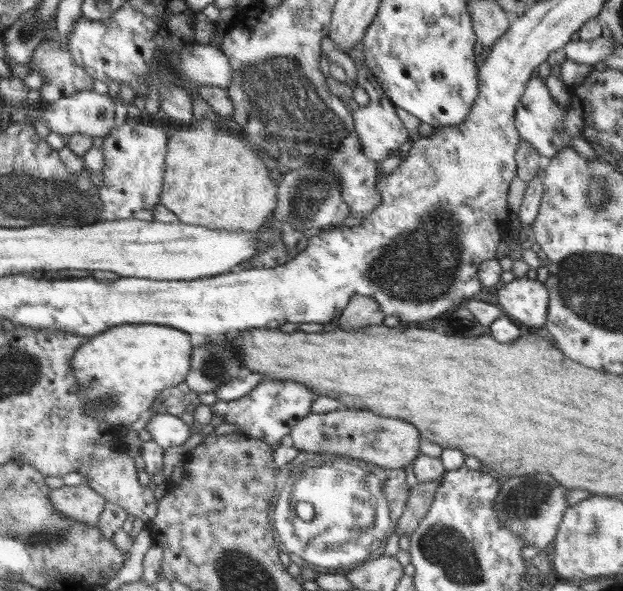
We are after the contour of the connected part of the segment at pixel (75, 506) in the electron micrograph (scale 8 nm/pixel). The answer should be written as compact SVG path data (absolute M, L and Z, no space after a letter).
M89 485L59 486L52 489L50 500L55 511L75 521L96 525L105 507L102 498Z

